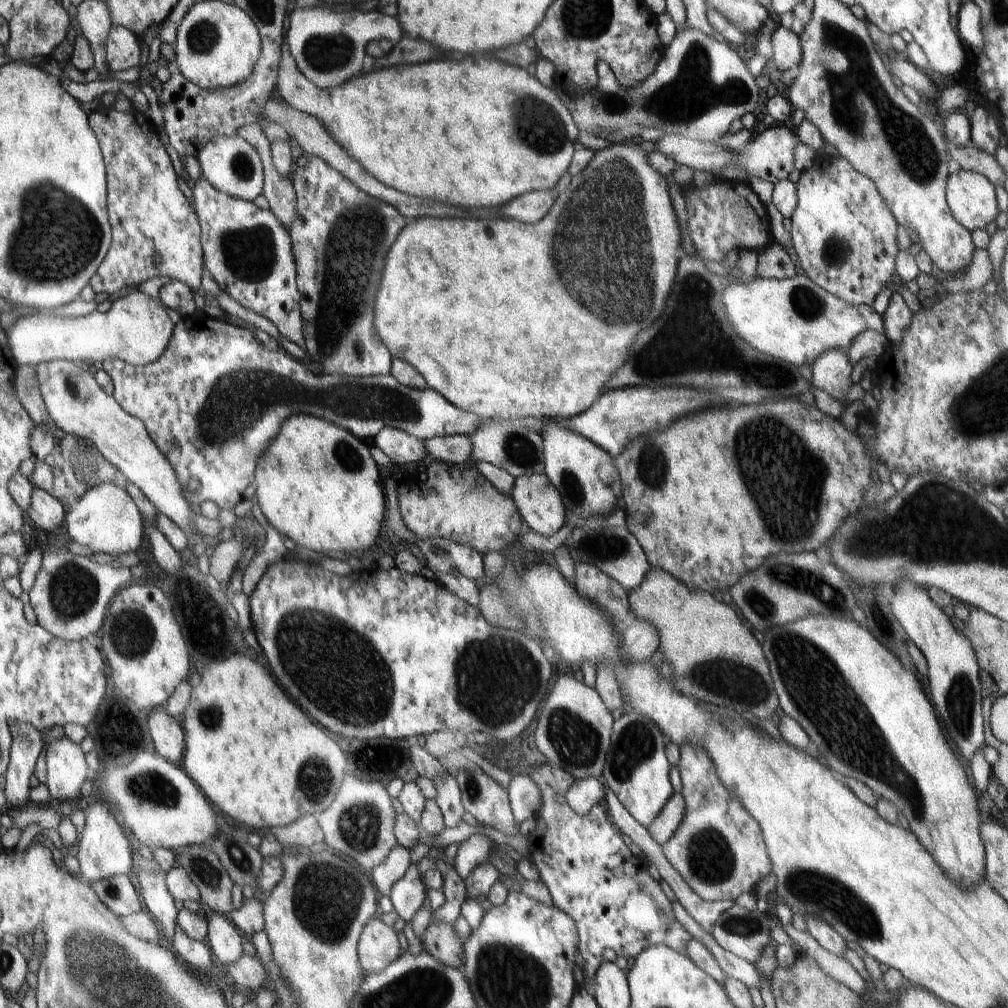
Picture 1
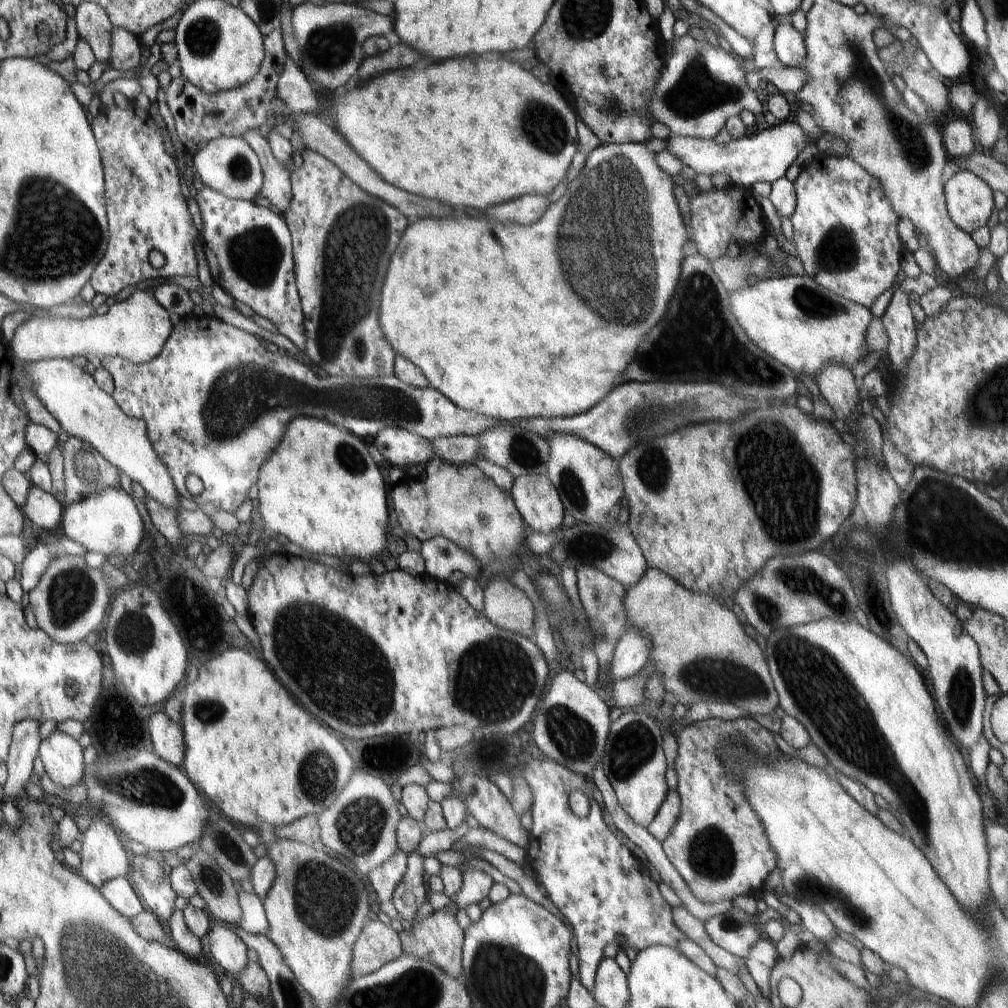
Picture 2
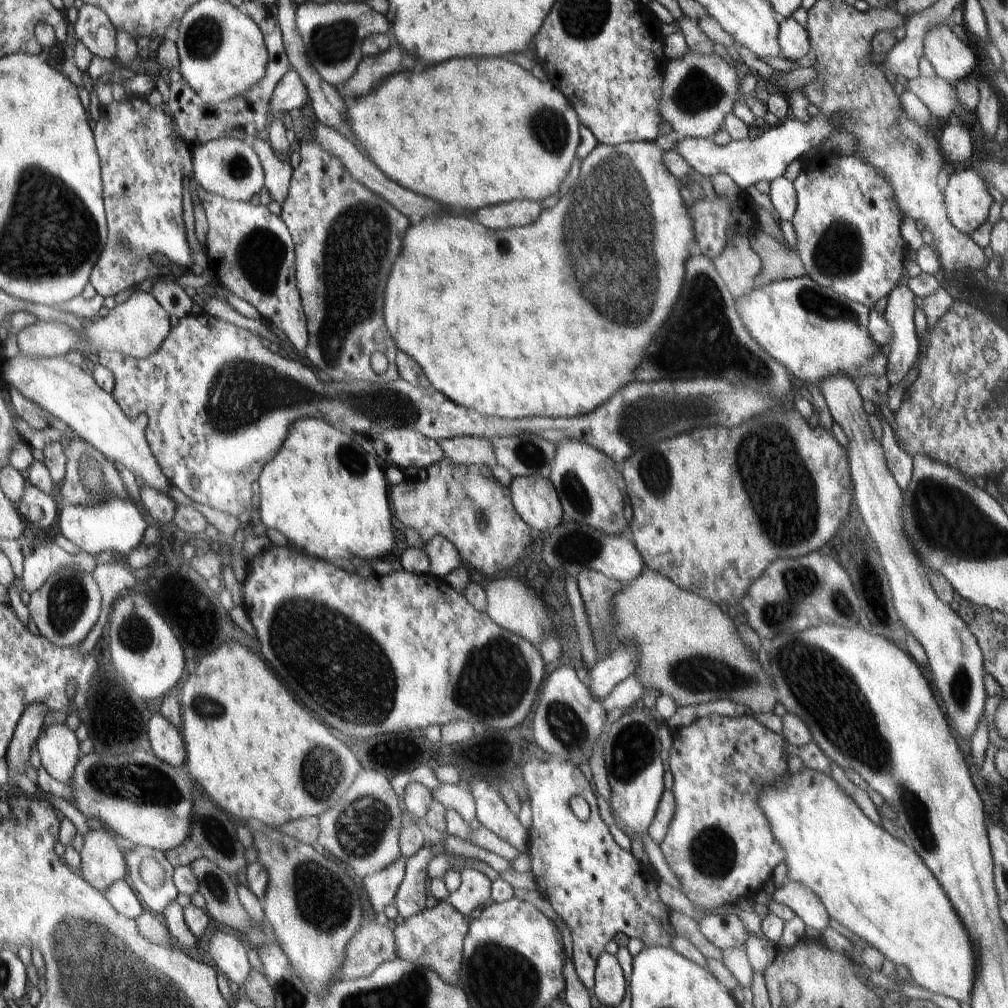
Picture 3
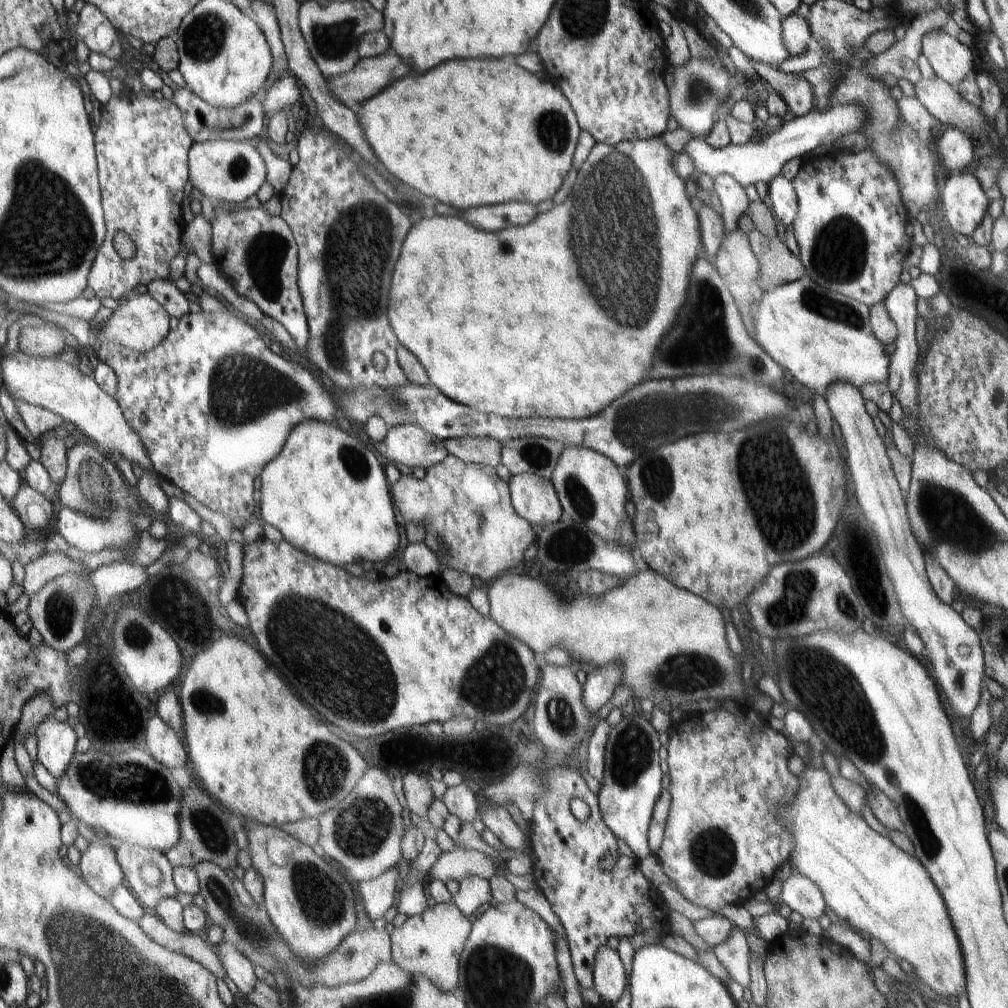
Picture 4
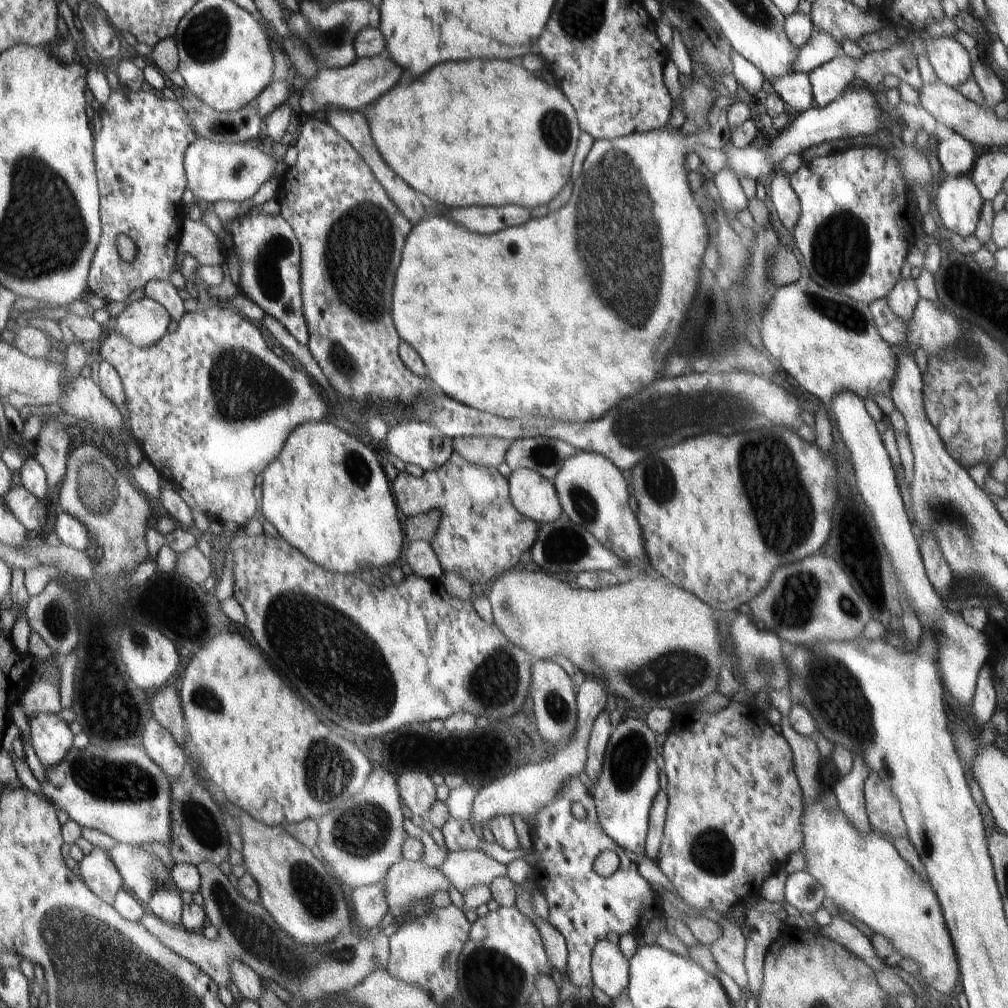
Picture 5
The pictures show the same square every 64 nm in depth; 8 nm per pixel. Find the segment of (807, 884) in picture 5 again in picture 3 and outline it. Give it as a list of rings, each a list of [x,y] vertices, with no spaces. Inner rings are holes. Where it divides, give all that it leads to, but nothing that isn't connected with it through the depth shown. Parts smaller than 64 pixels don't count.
[[[786,880],[784,885],[776,888],[772,898],[795,912],[806,926],[820,932],[820,938],[830,924],[830,915],[824,908],[824,904],[818,900],[810,888],[798,884],[798,882]]]

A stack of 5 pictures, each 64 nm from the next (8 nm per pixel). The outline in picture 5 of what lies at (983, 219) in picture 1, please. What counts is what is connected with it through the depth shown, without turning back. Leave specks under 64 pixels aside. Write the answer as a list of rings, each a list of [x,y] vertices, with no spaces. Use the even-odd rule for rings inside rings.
[[[969,176],[950,178],[938,188],[936,208],[946,230],[967,237],[973,234],[984,199]]]

